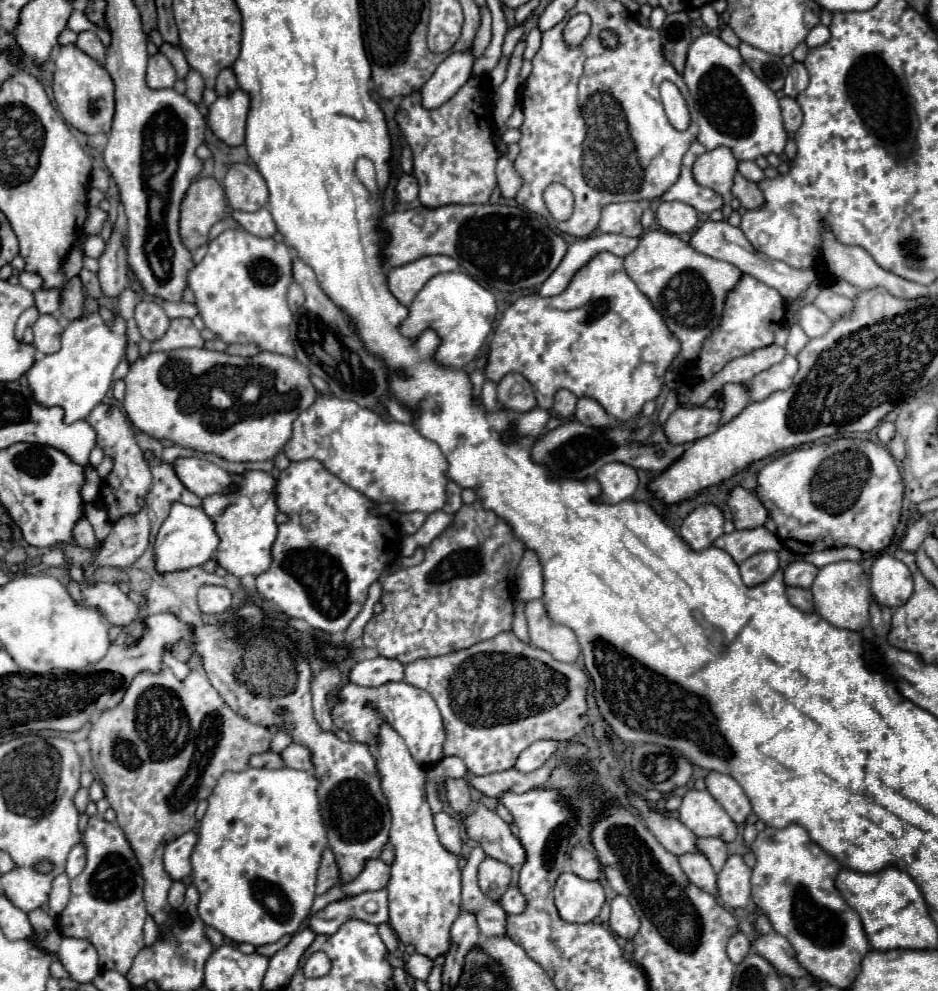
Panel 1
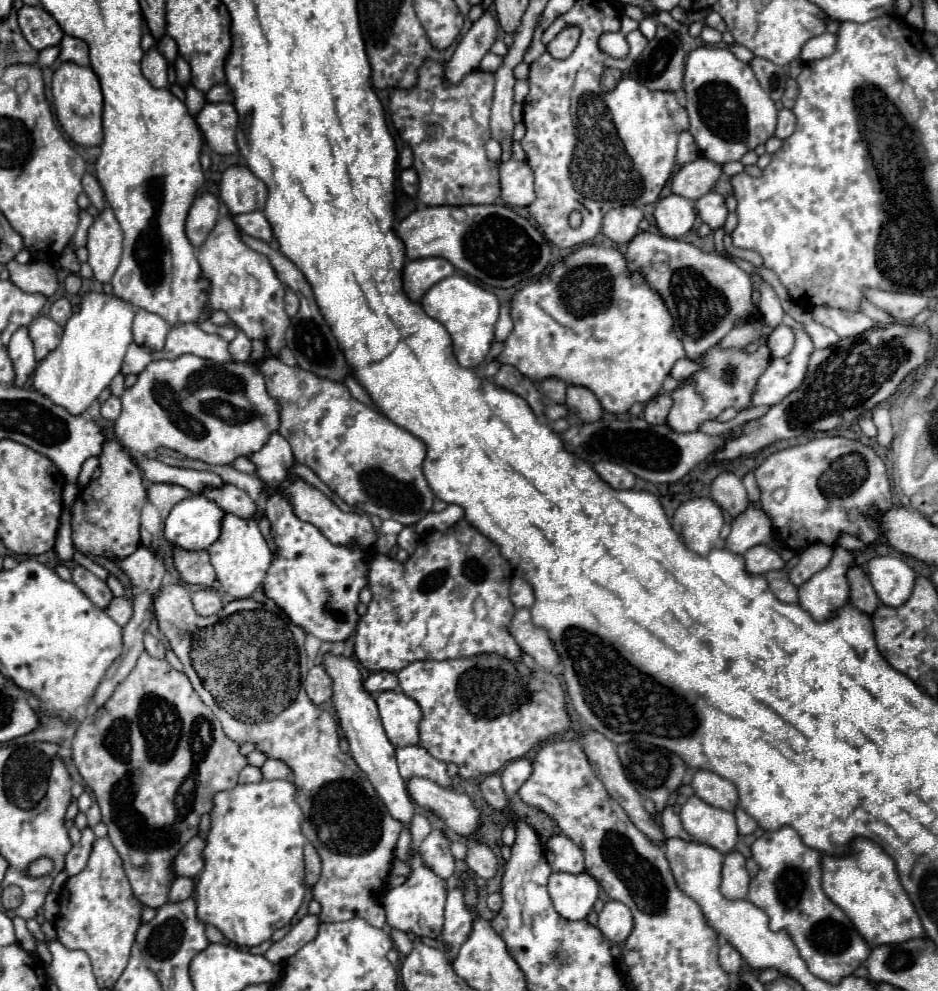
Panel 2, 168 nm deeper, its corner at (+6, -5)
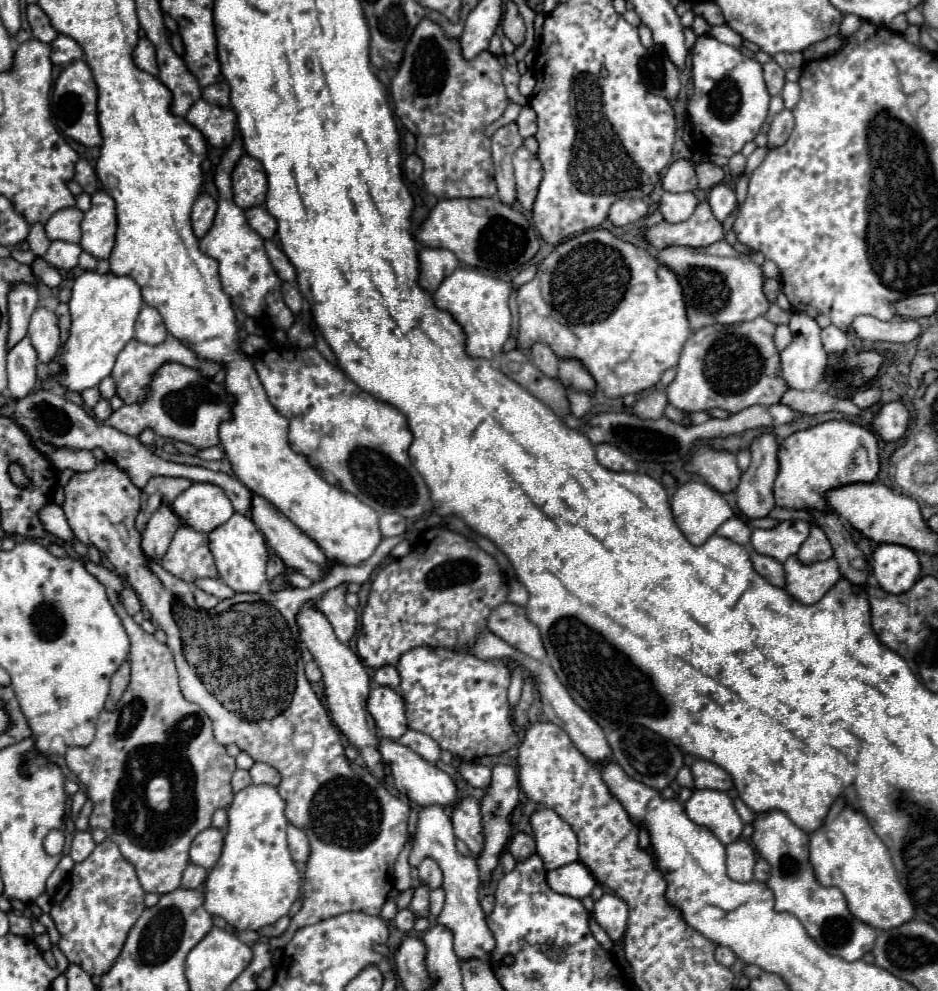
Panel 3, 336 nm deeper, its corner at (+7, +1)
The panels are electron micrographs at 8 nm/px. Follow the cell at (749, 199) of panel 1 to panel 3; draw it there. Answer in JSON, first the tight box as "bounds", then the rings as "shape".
{"bounds":[697,162,723,190],"shape":[[[713,162],[697,164],[697,178],[699,178],[699,188],[709,190],[723,182],[723,168]]]}

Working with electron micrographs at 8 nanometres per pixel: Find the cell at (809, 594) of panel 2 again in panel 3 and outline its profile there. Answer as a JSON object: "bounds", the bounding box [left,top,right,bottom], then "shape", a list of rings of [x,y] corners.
{"bounds":[783,556,841,604],"shape":[[[789,556],[783,566],[787,580],[785,590],[801,604],[819,602],[841,578],[835,558],[803,566],[795,556]]]}

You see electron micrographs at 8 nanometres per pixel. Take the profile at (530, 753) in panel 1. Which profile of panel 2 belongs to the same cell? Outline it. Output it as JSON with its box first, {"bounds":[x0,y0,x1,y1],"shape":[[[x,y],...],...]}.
{"bounds":[500,758,532,794],"shape":[[[522,758],[522,760],[510,762],[510,764],[502,770],[502,774],[500,774],[504,792],[506,792],[506,794],[516,794],[530,774],[532,774],[532,762],[530,762],[530,760]]]}

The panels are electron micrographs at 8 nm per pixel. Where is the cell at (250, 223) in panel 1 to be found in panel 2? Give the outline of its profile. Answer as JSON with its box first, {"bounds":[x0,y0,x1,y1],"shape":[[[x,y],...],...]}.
{"bounds":[234,212,272,242],"shape":[[[248,212],[248,214],[238,214],[234,216],[234,222],[238,224],[238,228],[252,236],[252,238],[258,238],[258,240],[264,240],[264,242],[270,242],[272,240],[272,226],[270,222],[266,220],[264,212]]]}

